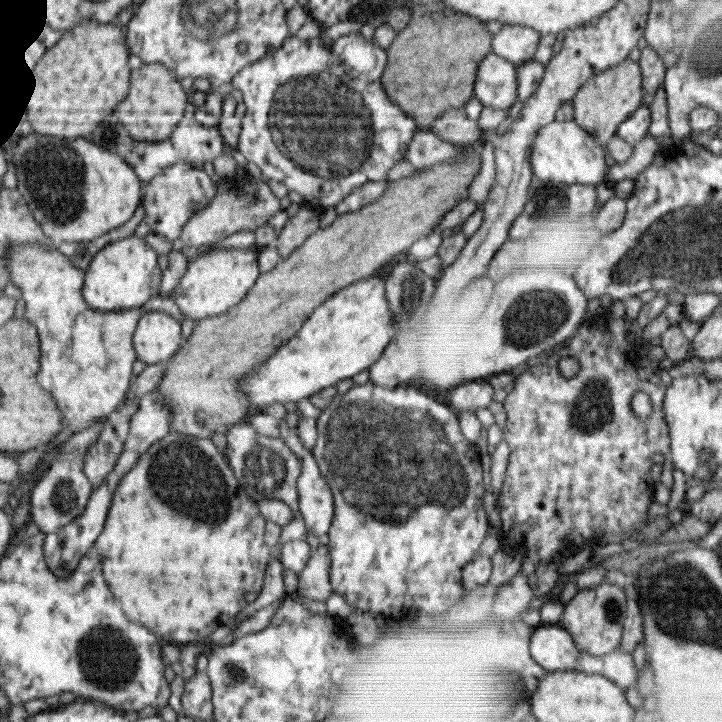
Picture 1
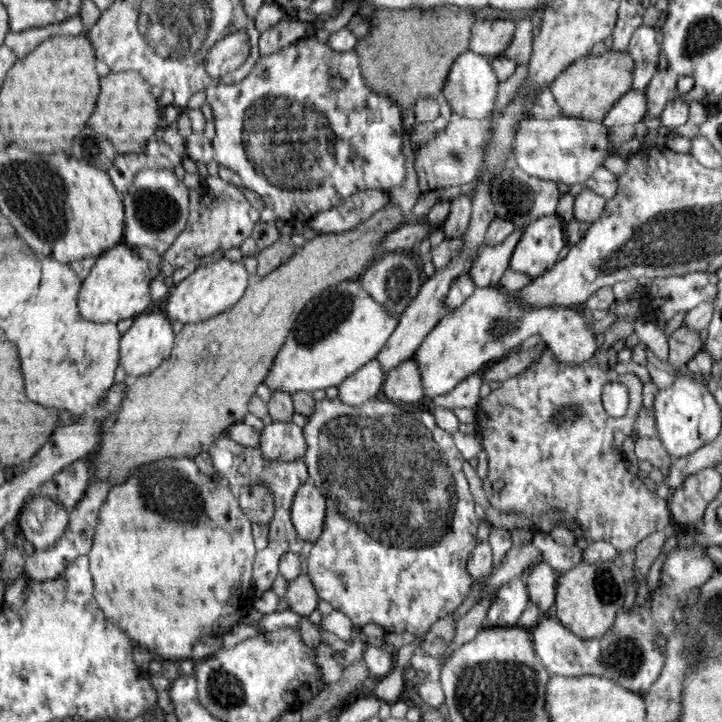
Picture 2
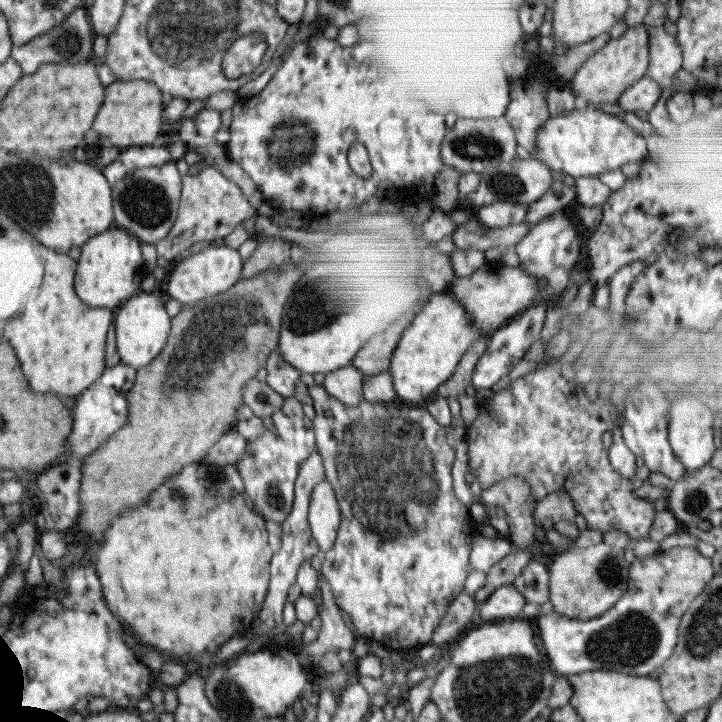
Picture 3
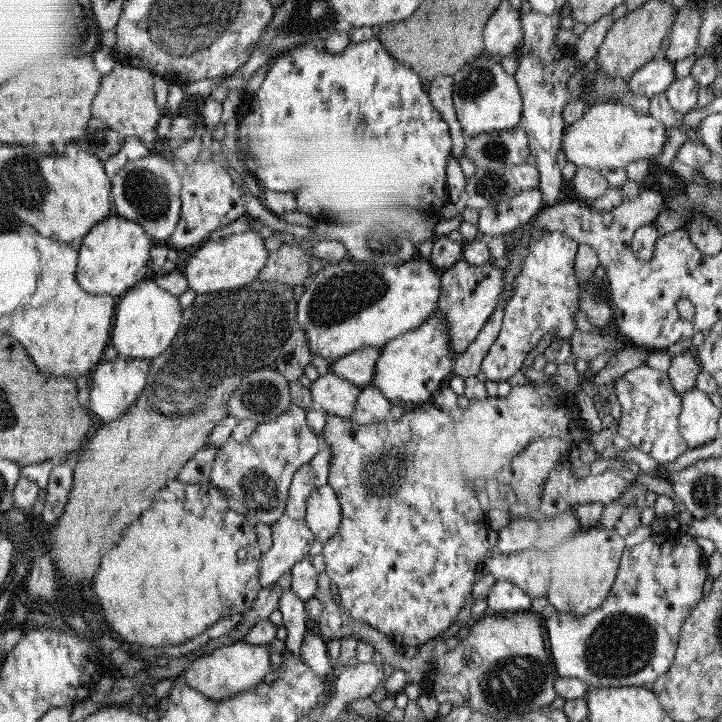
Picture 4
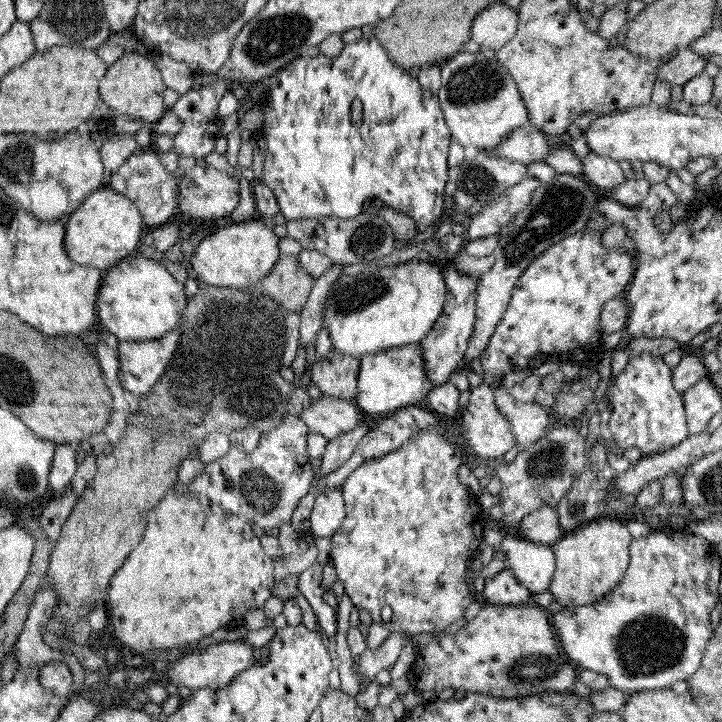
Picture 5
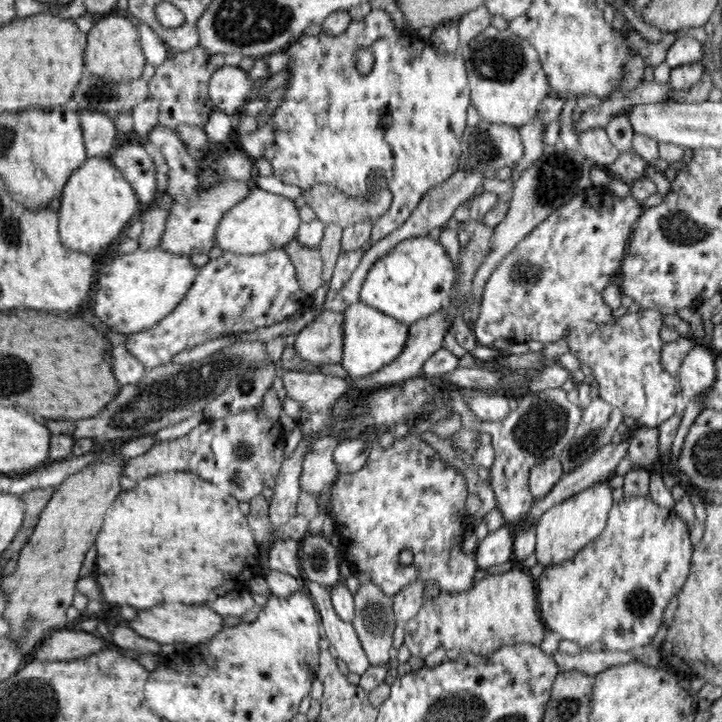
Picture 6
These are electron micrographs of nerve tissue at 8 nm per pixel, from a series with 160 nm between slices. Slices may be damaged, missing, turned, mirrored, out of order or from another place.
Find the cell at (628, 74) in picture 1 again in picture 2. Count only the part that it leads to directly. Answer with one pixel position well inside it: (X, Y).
(587, 91)

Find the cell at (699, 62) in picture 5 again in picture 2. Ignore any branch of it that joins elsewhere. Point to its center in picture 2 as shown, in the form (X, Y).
(630, 109)

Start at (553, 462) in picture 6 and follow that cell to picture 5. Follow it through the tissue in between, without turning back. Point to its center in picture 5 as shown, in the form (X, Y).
(543, 526)

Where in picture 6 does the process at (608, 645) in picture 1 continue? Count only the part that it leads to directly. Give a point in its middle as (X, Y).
(561, 534)

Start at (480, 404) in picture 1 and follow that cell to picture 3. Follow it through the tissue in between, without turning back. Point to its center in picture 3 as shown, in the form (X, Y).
(461, 380)

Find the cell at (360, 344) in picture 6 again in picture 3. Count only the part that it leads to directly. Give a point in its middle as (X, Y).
(427, 356)

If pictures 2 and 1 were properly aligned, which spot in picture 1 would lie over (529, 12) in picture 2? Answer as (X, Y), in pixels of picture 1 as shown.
(562, 16)

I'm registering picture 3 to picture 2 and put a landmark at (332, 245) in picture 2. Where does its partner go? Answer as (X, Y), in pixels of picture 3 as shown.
(323, 238)

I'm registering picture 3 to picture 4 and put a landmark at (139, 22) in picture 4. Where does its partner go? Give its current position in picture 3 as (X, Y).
(144, 32)

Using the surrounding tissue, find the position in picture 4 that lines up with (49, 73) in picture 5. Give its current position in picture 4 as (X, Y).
(42, 81)

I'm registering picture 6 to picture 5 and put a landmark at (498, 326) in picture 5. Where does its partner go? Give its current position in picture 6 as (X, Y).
(490, 305)

